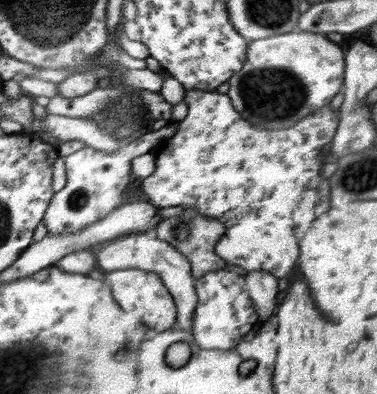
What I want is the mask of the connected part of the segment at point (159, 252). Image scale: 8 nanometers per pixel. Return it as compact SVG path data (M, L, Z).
M154 229L116 238L110 244L104 245L96 254L96 260L98 270L102 270L104 274L124 269L138 269L158 274L177 307L177 322L175 327L180 330L190 329L197 304L195 279L191 275L190 261L179 250L172 248L168 242L161 241L160 238L156 237Z

